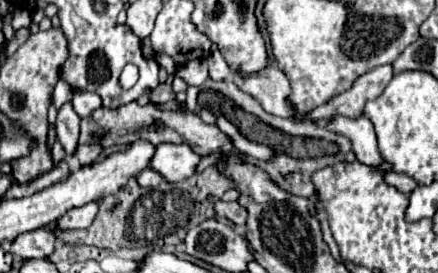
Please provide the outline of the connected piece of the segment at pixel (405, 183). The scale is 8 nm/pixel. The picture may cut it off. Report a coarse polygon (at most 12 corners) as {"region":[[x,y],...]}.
{"region":[[384,175],[386,183],[402,193],[412,193],[416,181],[408,175]]}

